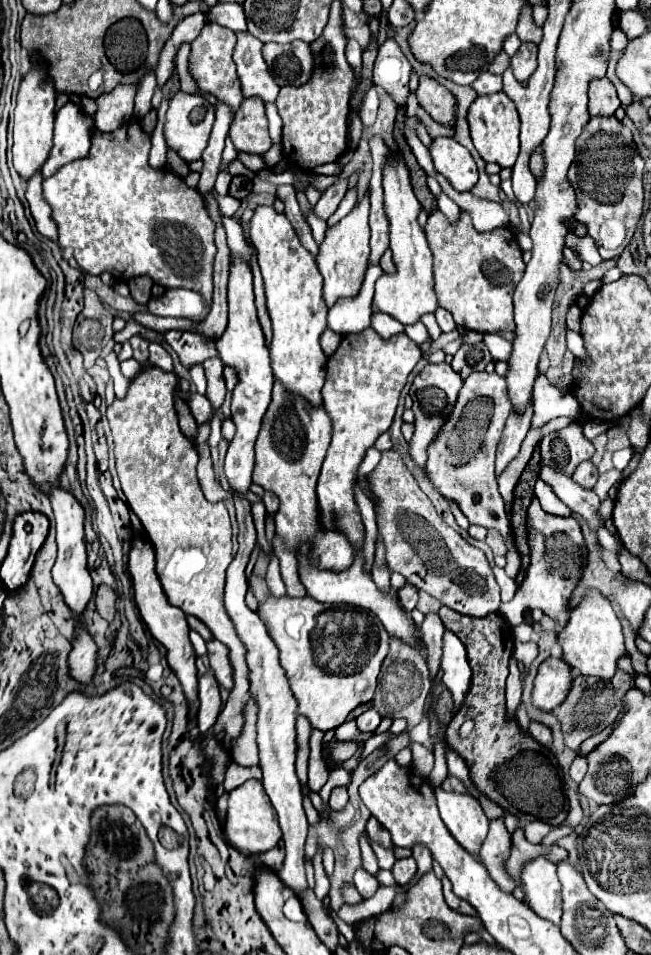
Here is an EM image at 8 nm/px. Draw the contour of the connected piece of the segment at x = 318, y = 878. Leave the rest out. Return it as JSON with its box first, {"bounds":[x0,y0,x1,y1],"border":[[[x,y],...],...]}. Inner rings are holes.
{"bounds":[312,851,330,899],"border":[[[316,851],[316,855],[314,855],[312,863],[314,863],[315,877],[314,893],[318,899],[324,899],[324,897],[326,897],[326,893],[328,893],[328,887],[330,887],[330,883],[328,883],[328,877],[324,875],[324,865],[322,865],[322,851]]]}

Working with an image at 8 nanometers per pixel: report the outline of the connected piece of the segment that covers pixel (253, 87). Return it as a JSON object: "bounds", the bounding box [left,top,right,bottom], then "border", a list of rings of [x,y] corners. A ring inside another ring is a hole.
{"bounds":[234,31,280,101],"border":[[[248,31],[236,33],[238,43],[234,49],[234,63],[238,67],[238,77],[242,83],[244,97],[260,97],[264,101],[274,101],[280,87],[268,73],[268,67],[262,59],[264,43],[256,37],[250,37]]]}

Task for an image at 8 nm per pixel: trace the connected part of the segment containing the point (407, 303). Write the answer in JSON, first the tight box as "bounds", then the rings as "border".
{"bounds":[372,161,438,325],"border":[[[402,161],[390,163],[384,169],[382,187],[384,187],[386,215],[390,221],[390,249],[394,253],[394,263],[398,273],[396,275],[386,273],[376,281],[372,309],[388,313],[400,323],[408,325],[408,323],[416,323],[424,313],[434,313],[438,307],[438,299],[434,295],[434,277],[432,277],[432,253],[426,235],[418,225],[418,215],[422,211],[422,205],[412,193],[410,175]]]}

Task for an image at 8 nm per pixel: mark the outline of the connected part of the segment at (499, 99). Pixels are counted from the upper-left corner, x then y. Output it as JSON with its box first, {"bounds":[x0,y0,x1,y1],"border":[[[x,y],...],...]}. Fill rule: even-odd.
{"bounds":[468,93,520,167],"border":[[[494,93],[494,95],[480,95],[468,109],[468,123],[474,147],[478,149],[480,157],[488,163],[498,163],[500,167],[514,167],[514,161],[518,157],[520,141],[518,141],[518,111],[514,107],[514,101],[506,93]]]}

